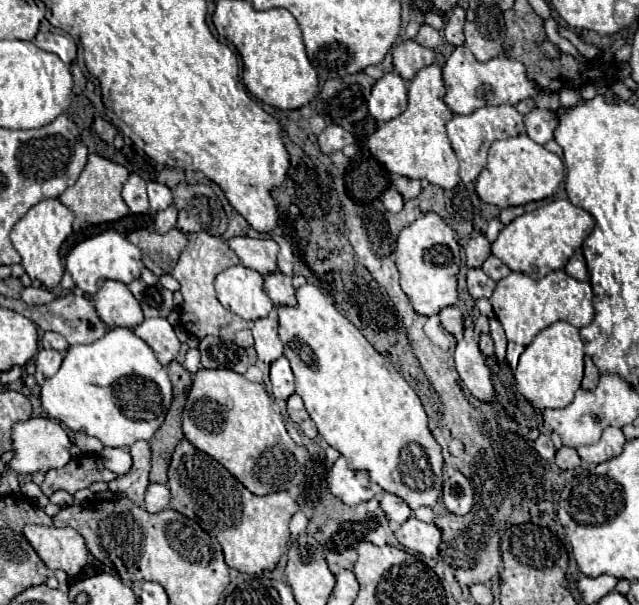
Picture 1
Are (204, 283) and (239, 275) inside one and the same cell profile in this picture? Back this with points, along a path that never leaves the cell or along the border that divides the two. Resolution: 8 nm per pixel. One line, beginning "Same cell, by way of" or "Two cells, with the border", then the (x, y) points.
Two cells, with the border (239, 264), (228, 267), (228, 269), (216, 275), (214, 283), (215, 292), (218, 301), (229, 312), (235, 313), (250, 323)

